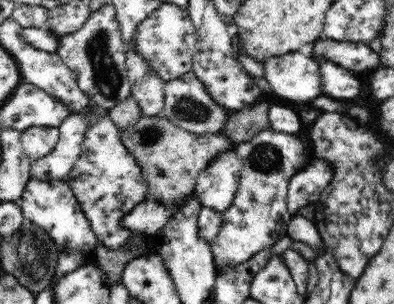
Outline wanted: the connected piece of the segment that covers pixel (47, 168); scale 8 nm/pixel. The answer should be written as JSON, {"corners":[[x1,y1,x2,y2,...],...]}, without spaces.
{"corners":[[90,104,90,112,83,116,81,112,69,114,58,127,58,144,44,158,31,162,31,176,38,180,66,180,76,160,80,158,82,142,88,125,102,113,108,113,97,104]]}

